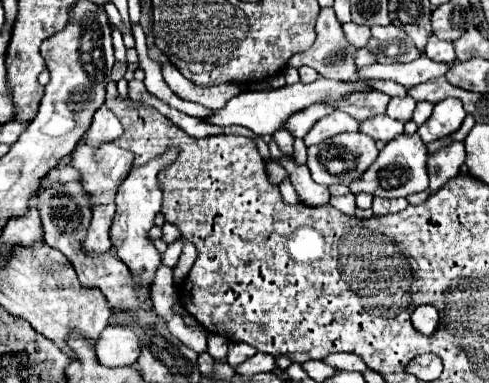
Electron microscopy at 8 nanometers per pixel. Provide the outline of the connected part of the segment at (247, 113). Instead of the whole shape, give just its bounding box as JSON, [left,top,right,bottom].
[203,78,373,136]

